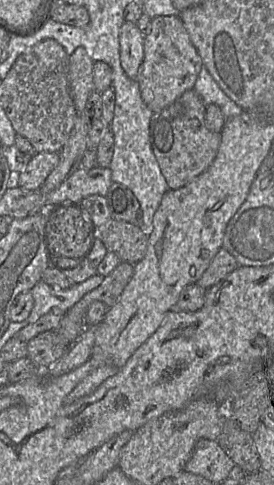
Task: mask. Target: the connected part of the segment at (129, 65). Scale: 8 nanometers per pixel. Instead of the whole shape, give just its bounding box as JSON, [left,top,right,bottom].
[119,22,144,79]

